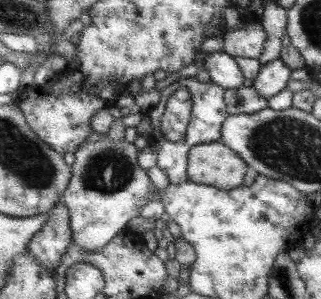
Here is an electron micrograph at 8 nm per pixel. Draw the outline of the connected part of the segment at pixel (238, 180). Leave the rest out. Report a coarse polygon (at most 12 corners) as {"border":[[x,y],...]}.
{"border":[[221,141],[189,154],[196,184],[232,190],[243,186],[245,160]]}

